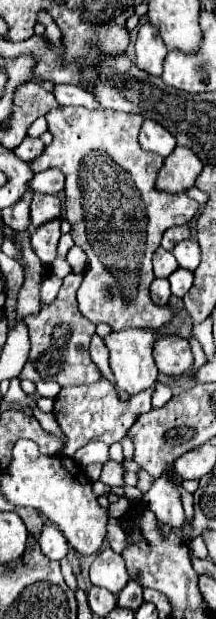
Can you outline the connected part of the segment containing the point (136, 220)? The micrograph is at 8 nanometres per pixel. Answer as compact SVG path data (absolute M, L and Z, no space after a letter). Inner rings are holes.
M58 106L46 116L48 132L54 136L52 144L44 148L44 152L32 160L30 168L34 172L58 168L66 176L66 220L72 224L74 244L80 246L88 254L88 272L84 274L84 282L78 288L78 308L92 322L110 324L114 330L126 328L158 328L172 318L172 310L168 306L156 306L150 300L150 282L152 274L152 254L160 246L164 230L170 226L186 224L198 212L198 202L188 198L186 194L166 194L154 188L156 174L162 166L162 156L154 152L146 152L138 144L138 130L142 126L144 116L126 114L116 110L88 110L80 106ZM104 286L114 290L112 300L104 298Z

